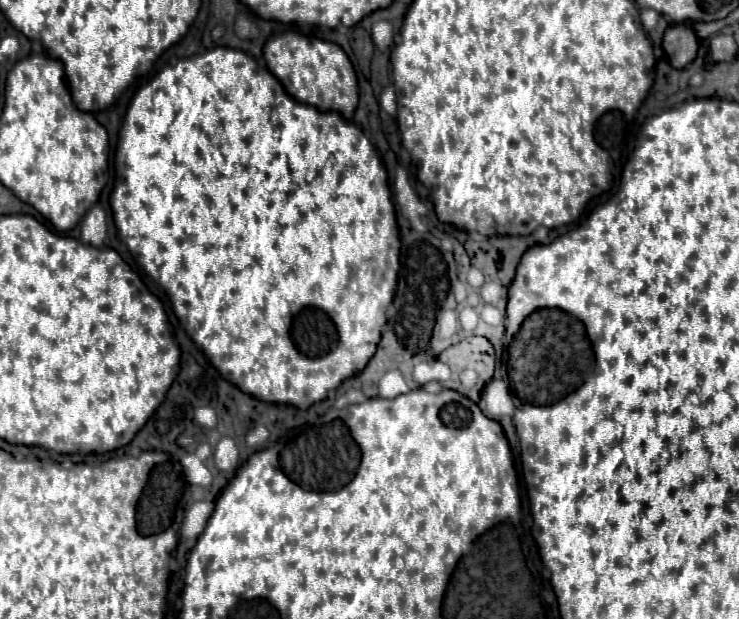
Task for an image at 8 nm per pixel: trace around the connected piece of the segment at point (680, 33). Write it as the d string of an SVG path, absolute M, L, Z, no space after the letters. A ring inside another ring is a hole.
M673 24L665 30L663 36L663 50L669 56L669 64L677 70L685 68L697 54L699 40L691 28L681 28L679 24Z

